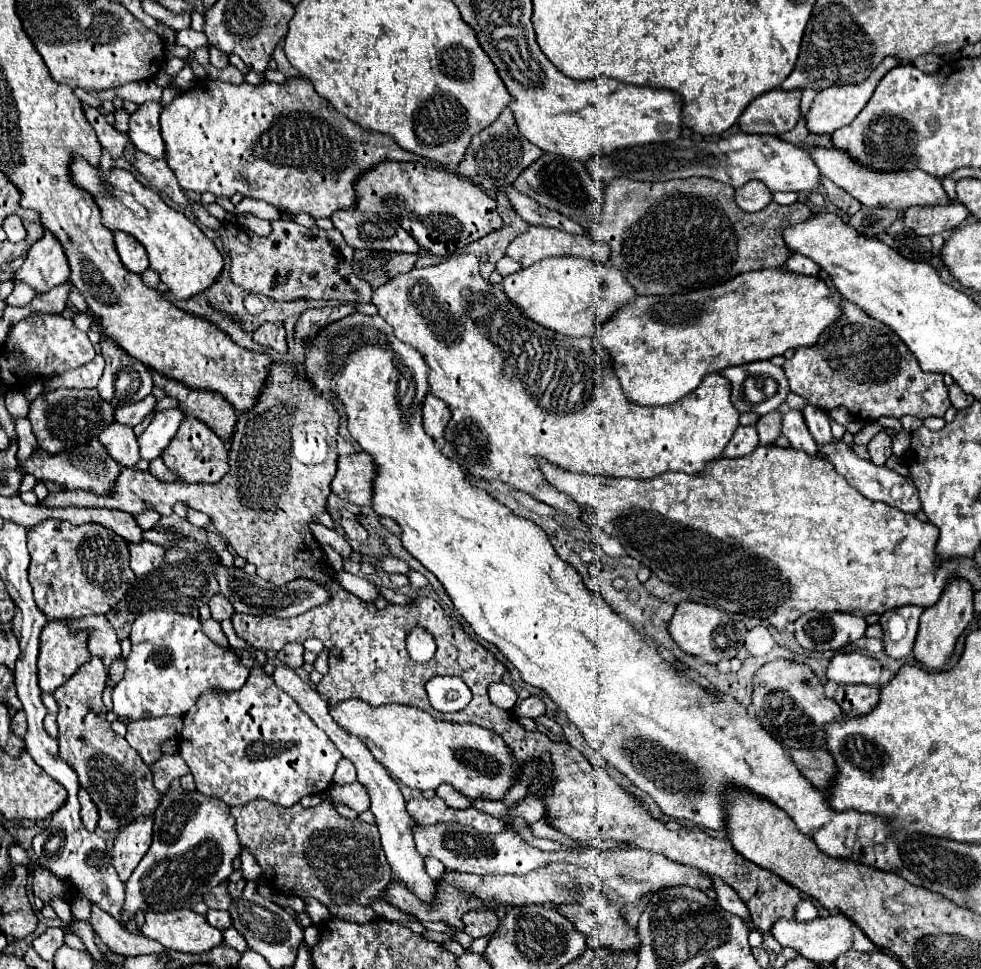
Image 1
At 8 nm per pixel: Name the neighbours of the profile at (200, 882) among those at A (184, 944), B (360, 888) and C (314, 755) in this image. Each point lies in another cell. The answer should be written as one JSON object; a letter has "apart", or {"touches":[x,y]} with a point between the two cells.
{"A":{"touches":[167,910]},"B":{"touches":[234,826]},"C":{"touches":[213,796]}}

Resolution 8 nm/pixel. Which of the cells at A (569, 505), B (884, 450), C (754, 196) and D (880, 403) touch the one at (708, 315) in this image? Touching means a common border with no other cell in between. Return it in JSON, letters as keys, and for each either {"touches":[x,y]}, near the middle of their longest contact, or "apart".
{"A":{"touches":[649,405]},"B":"apart","C":"apart","D":{"touches":[825,328]}}

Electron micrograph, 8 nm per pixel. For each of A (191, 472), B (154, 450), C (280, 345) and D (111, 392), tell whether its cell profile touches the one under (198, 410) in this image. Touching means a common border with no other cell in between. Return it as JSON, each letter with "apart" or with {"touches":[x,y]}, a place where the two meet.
{"A":{"touches":[208,426]},"B":{"touches":[181,411]},"C":"apart","D":{"touches":[150,374]}}

